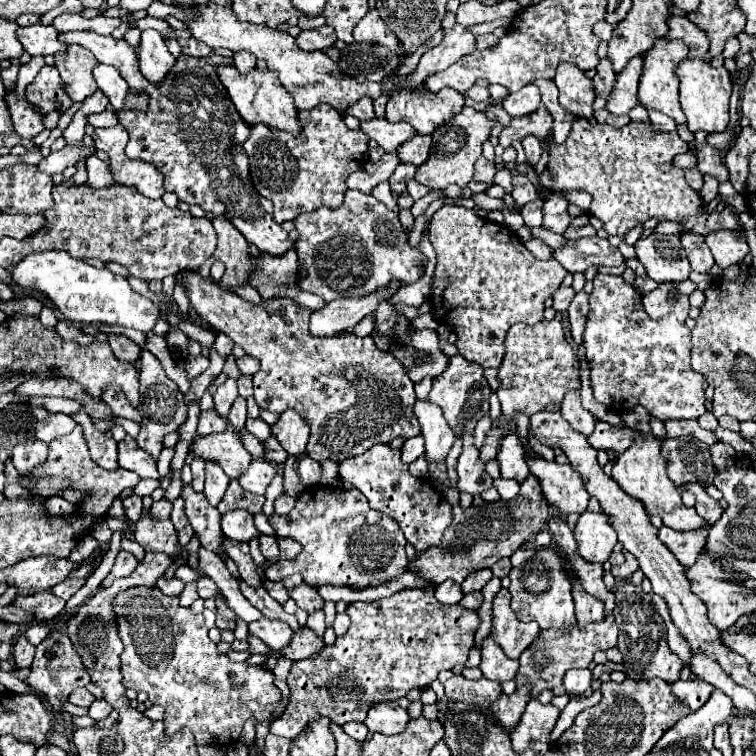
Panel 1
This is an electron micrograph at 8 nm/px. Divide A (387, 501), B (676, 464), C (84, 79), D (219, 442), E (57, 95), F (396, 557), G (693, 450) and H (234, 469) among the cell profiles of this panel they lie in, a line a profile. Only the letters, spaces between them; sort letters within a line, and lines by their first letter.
A
B G
C
D H
E
F

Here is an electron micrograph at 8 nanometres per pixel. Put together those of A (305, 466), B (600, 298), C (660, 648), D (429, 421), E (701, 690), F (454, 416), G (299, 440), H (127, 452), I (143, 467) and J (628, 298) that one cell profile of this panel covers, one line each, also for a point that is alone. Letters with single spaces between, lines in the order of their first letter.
A
B J
C
D
E
F
G
H I

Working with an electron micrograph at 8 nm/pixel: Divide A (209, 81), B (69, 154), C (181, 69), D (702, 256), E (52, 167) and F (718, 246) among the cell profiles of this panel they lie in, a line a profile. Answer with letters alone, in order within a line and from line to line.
A C
B E
D
F

